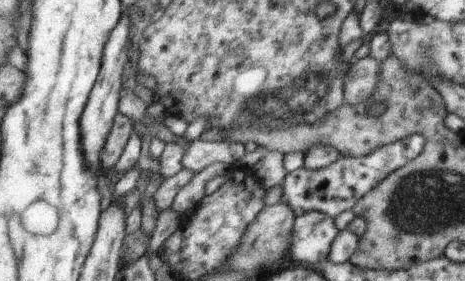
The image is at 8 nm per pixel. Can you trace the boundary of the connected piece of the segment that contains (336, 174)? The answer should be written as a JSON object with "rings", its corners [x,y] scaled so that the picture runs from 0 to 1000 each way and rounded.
{"rings":[[[884,477],[867,498],[817,523],[787,552],[772,559],[742,559],[723,569],[699,598],[669,605],[649,591],[639,605],[615,616],[604,655],[609,673],[602,715],[622,726],[637,772],[669,747],[699,754],[712,772],[723,772],[742,747],[755,747],[783,690],[798,683],[806,662],[819,655],[837,619],[858,605],[895,555],[905,548],[912,502],[901,477]]]}

